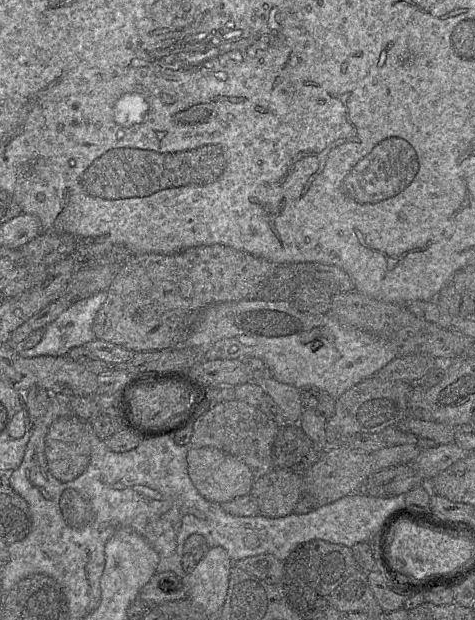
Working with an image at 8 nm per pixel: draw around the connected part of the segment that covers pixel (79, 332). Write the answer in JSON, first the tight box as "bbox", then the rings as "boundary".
{"bbox":[18,290,107,358],"boundary":[[[107,290],[74,301],[57,319],[44,328],[41,341],[34,347],[18,350],[24,358],[65,356],[70,349],[96,339],[93,322],[107,297]]]}

